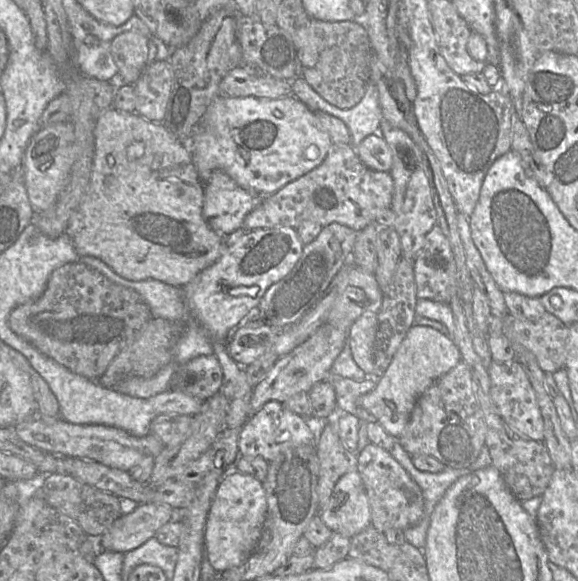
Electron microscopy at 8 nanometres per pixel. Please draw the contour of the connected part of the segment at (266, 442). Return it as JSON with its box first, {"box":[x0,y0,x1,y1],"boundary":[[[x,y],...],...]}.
{"box":[239,400,317,462],"boundary":[[[276,400],[265,403],[253,412],[240,429],[239,454],[247,457],[262,457],[267,462],[301,445],[317,443],[317,430],[307,425],[307,419],[293,413],[285,404]]]}

